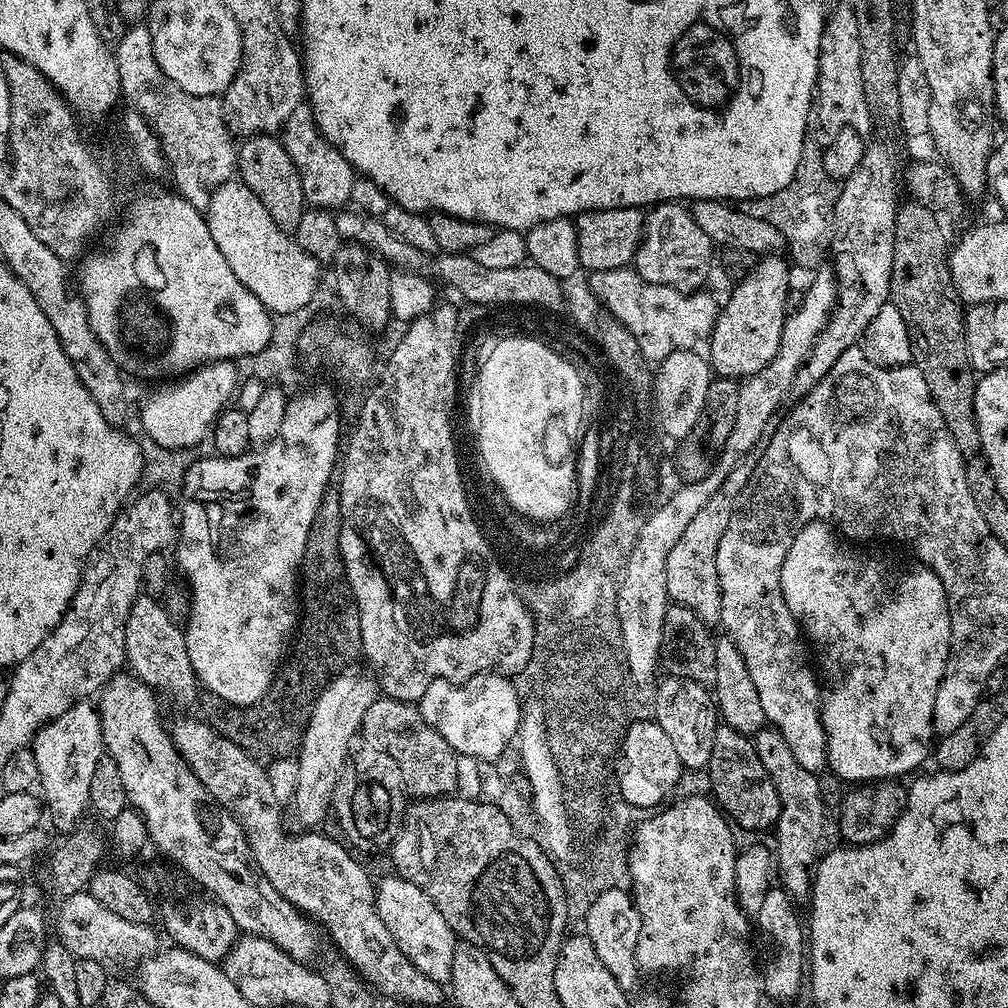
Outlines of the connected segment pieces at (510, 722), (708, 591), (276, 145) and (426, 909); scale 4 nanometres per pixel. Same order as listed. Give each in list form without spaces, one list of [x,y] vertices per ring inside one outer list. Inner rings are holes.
[[[483,672],[460,684],[435,680],[426,686],[426,694],[422,694],[418,702],[422,718],[426,718],[435,732],[442,734],[457,755],[483,762],[496,761],[505,755],[509,741],[519,726],[519,706],[517,685],[499,672]]]
[[[727,483],[718,486],[714,494],[710,494],[710,502],[690,518],[686,530],[682,530],[682,538],[674,542],[674,550],[666,558],[664,567],[664,585],[668,591],[667,599],[673,604],[684,604],[702,622],[709,626],[720,624],[720,611],[722,610],[722,594],[718,582],[718,542],[722,534],[726,534],[726,526],[730,526],[734,510],[738,506],[741,489],[732,488]]]
[[[272,134],[247,137],[236,153],[236,167],[240,183],[258,194],[258,202],[262,202],[266,210],[270,210],[270,218],[274,218],[274,222],[284,232],[295,233],[298,218],[302,218],[306,205],[300,175],[290,154],[286,154],[283,139]]]
[[[389,874],[384,881],[375,885],[376,909],[386,922],[390,934],[398,942],[398,946],[422,970],[422,974],[433,976],[441,982],[452,979],[452,963],[454,962],[454,950],[458,943],[458,937],[452,931],[452,927],[438,914],[438,906],[430,902],[430,898],[414,882],[404,880],[398,875]]]

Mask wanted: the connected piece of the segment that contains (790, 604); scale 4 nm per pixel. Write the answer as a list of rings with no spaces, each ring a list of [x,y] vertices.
[[[812,520],[796,532],[790,542],[790,550],[786,550],[786,558],[782,562],[782,578],[780,589],[784,595],[784,606],[789,613],[797,616],[799,627],[803,635],[812,639],[811,647],[820,651],[820,664],[824,667],[823,679],[829,684],[823,689],[820,698],[820,721],[826,734],[828,743],[827,767],[840,780],[848,782],[871,782],[874,780],[896,780],[904,778],[907,772],[912,772],[924,759],[929,759],[934,748],[934,733],[932,731],[932,715],[934,714],[934,698],[938,694],[938,686],[944,677],[948,651],[950,650],[950,614],[948,613],[948,599],[946,590],[934,574],[932,568],[925,568],[919,562],[912,565],[899,564],[888,556],[879,556],[876,552],[863,552],[863,547],[853,546],[833,525],[822,521]]]

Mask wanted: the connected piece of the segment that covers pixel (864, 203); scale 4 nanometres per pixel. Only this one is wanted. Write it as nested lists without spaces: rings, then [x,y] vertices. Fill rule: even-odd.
[[[880,142],[865,145],[863,158],[855,170],[843,179],[840,200],[831,205],[831,227],[829,231],[830,267],[836,282],[836,305],[832,308],[826,327],[819,334],[808,359],[804,360],[789,393],[796,398],[805,396],[829,373],[830,367],[848,348],[853,348],[863,336],[866,326],[878,314],[882,306],[890,302],[890,271],[893,270],[894,226],[896,225],[897,203],[894,202],[894,172],[896,162],[889,148]]]

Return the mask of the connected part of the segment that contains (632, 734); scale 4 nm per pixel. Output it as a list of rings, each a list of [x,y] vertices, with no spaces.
[[[633,719],[622,741],[622,755],[618,760],[618,776],[623,787],[632,788],[631,807],[655,809],[663,805],[669,799],[667,796],[675,790],[680,772],[682,773],[682,765],[673,744],[670,743],[670,737],[656,724],[655,719]]]

